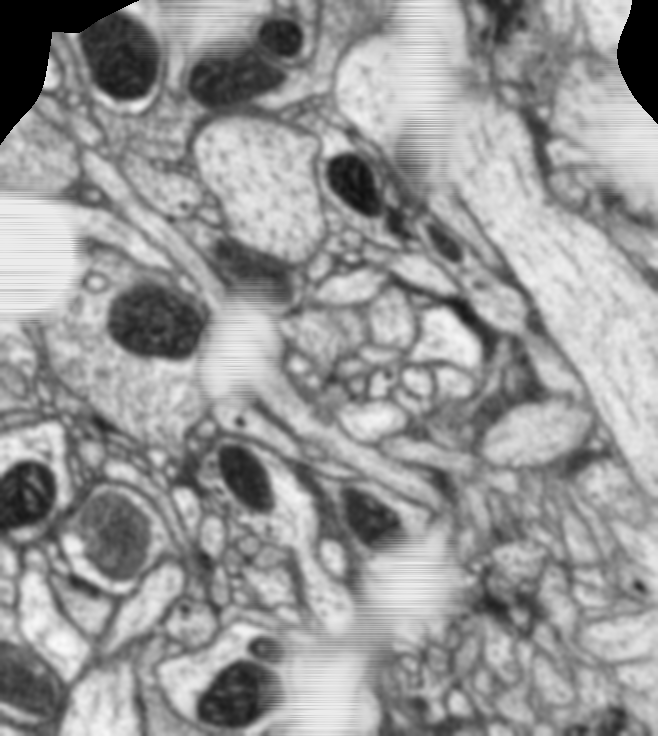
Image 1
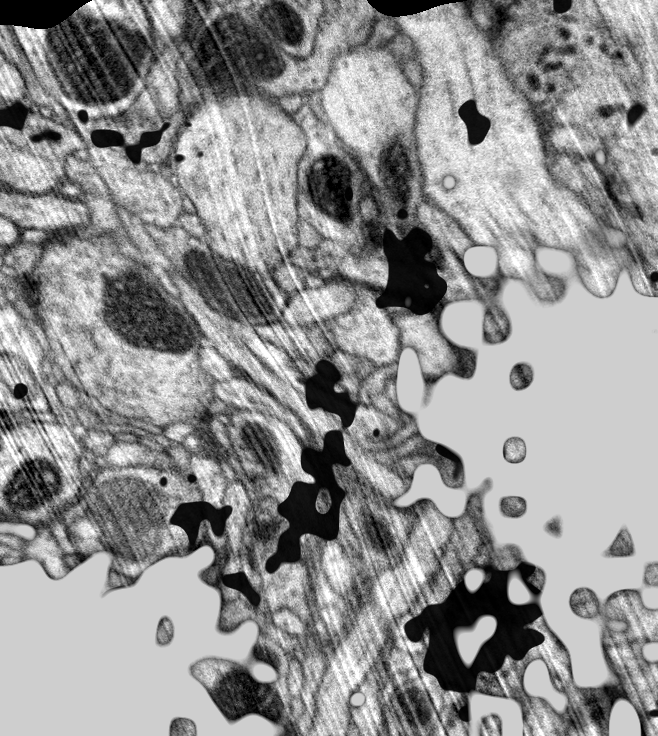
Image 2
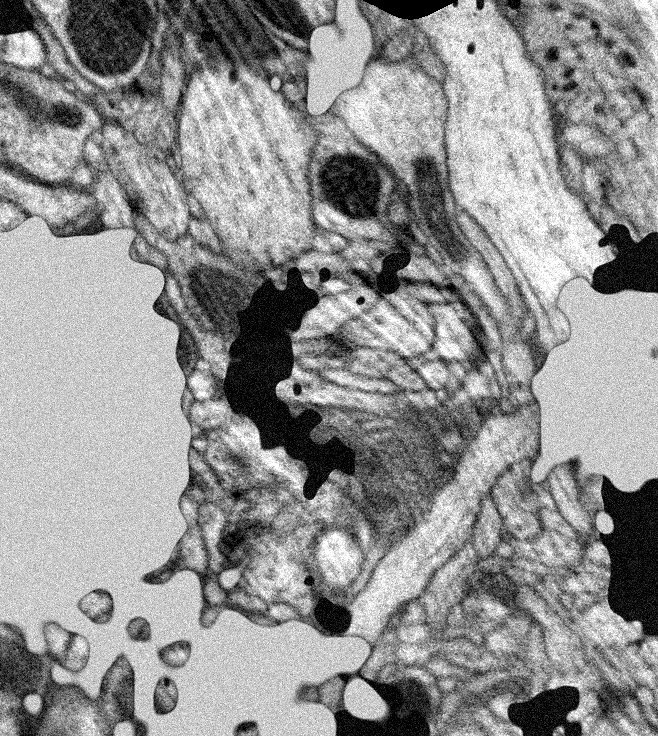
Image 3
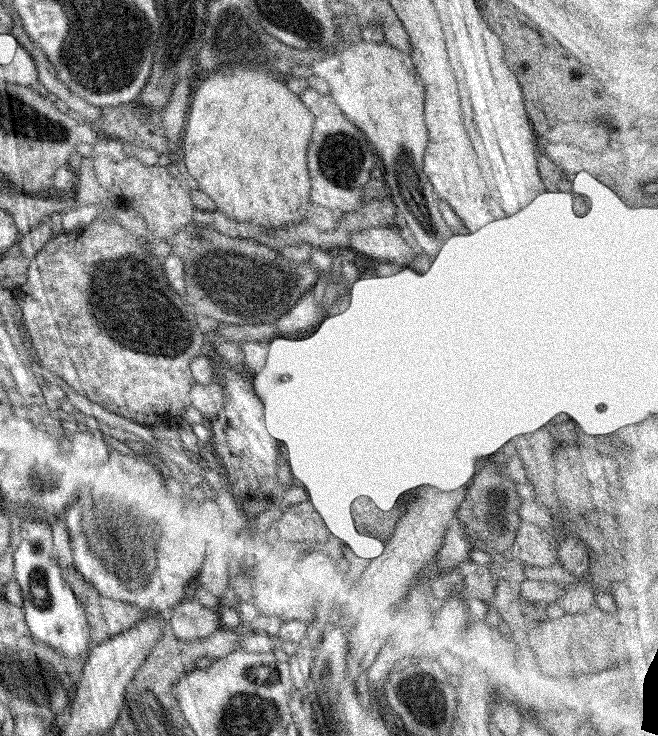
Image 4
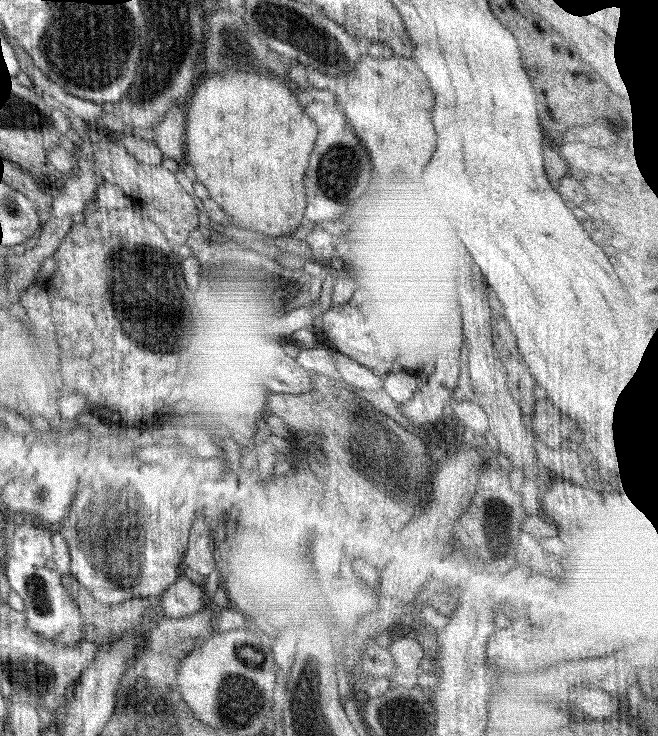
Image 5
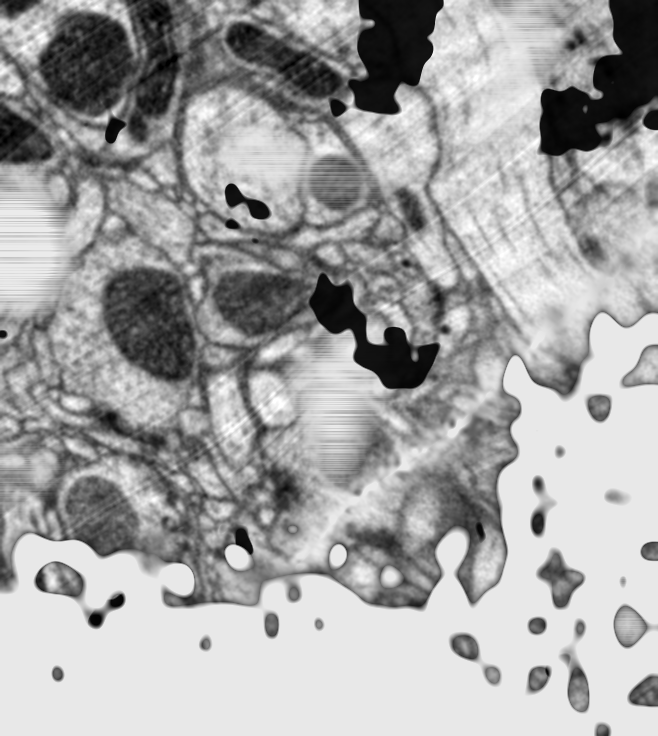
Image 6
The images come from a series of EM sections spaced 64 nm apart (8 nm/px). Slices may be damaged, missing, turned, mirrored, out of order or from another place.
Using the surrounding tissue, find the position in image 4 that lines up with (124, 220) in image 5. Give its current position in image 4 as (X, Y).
(109, 226)

